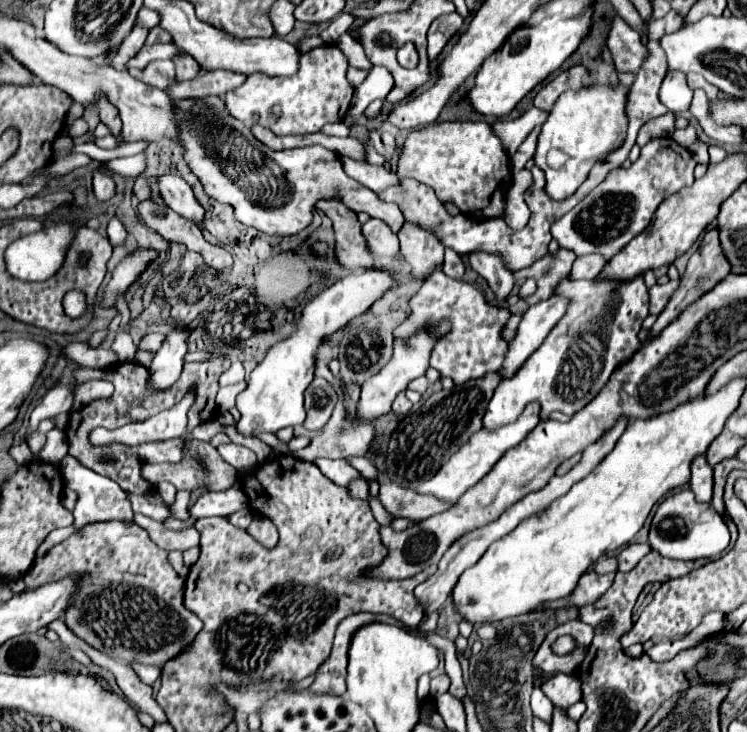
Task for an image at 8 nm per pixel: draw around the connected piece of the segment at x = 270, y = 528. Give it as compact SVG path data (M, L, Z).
M253 519L246 530L266 549L272 549L278 542L277 528L269 519Z

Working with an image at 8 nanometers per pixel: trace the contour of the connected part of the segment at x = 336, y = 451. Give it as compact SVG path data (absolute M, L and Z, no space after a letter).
M317 360L317 368L315 368L315 376L325 378L329 384L333 384L333 388L338 395L337 406L329 418L329 422L325 424L325 428L313 436L311 444L303 450L297 450L293 456L305 462L313 462L315 458L333 458L333 460L347 460L351 456L365 456L371 448L371 442L375 438L375 426L371 422L349 422L347 420L347 410L345 410L344 393L341 390L339 380L331 374L329 366L323 360Z

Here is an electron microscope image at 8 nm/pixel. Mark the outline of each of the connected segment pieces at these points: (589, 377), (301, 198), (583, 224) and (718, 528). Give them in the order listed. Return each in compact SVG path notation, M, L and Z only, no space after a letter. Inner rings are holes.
M643 276L633 280L559 280L553 288L555 296L567 298L569 308L557 322L541 348L525 360L521 370L509 380L503 380L487 406L483 426L493 430L517 420L517 414L529 402L541 402L541 418L545 420L553 410L575 414L585 408L607 384L621 360L631 358L641 346L637 334L649 314L649 294Z
M205 96L199 100L173 100L173 108L177 114L177 140L183 148L183 158L187 166L203 184L205 194L219 204L229 204L233 208L235 220L239 220L241 224L253 226L271 236L293 236L311 224L313 210L319 200L331 200L331 198L347 200L349 198L349 208L353 212L365 212L371 218L383 220L395 234L401 230L403 214L399 206L381 202L373 190L349 178L343 172L341 160L337 158L335 152L323 146L271 150L265 144L261 144L251 134L251 130L245 128L245 124L241 124L237 118L225 112L225 102L219 96Z
M655 138L641 148L641 156L629 168L611 170L605 180L571 212L561 216L551 226L551 236L557 240L559 248L575 252L575 256L601 254L607 262L621 252L637 234L641 234L659 204L679 192L685 186L693 184L695 160L671 138Z
M681 490L665 498L651 522L649 530L649 546L665 558L673 560L697 560L697 558L713 558L729 546L729 530L723 518L709 506L699 504L691 490ZM701 516L701 522L697 522Z

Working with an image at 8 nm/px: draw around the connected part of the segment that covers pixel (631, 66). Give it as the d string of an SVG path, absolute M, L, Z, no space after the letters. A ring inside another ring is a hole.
M619 16L613 18L607 48L617 72L637 72L641 62L647 58L647 48L643 46L639 32L629 28L629 24L625 24Z

